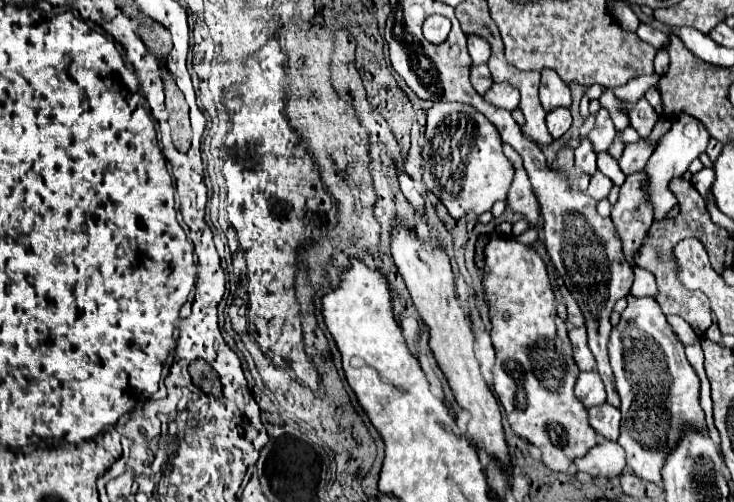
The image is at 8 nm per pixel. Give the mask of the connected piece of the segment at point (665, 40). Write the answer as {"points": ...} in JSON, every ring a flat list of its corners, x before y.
{"points":[[641,23,641,25,639,25,639,29,637,29,637,35,639,35,645,43,653,45,657,51,661,51,661,49,667,49,667,47,669,47,669,37,667,37,663,31,655,29,653,25]]}

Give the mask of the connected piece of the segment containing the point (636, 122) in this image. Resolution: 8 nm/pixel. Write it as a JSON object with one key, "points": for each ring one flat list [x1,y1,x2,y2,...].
{"points":[[647,99,637,101,631,111,629,111,629,119,631,119,631,127,641,135,641,137,649,137,649,133,653,131,655,123,659,121,655,109,649,105]]}

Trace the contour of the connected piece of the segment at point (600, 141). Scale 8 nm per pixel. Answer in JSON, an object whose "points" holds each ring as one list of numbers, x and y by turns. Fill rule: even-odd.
{"points":[[604,107,598,111,596,115,596,122,593,127,593,131,589,133,593,145,595,145,595,151,601,153,601,151,607,151,615,139,617,131,613,127,613,121,611,121,611,115]]}

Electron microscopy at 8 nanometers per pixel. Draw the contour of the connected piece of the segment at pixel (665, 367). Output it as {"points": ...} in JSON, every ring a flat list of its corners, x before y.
{"points":[[627,297,629,305,621,313,621,321,617,327,611,329,609,337,609,359,611,369,615,375,615,387,621,397,621,427,617,443,627,453,627,467,637,473,641,479,651,481,655,485,661,483,661,469,665,465,667,455,677,447,679,439,683,437,685,429,703,429,705,431,705,413,699,405,699,377,691,363,683,353,683,343,673,333,671,325,667,323,659,303,651,297]]}

